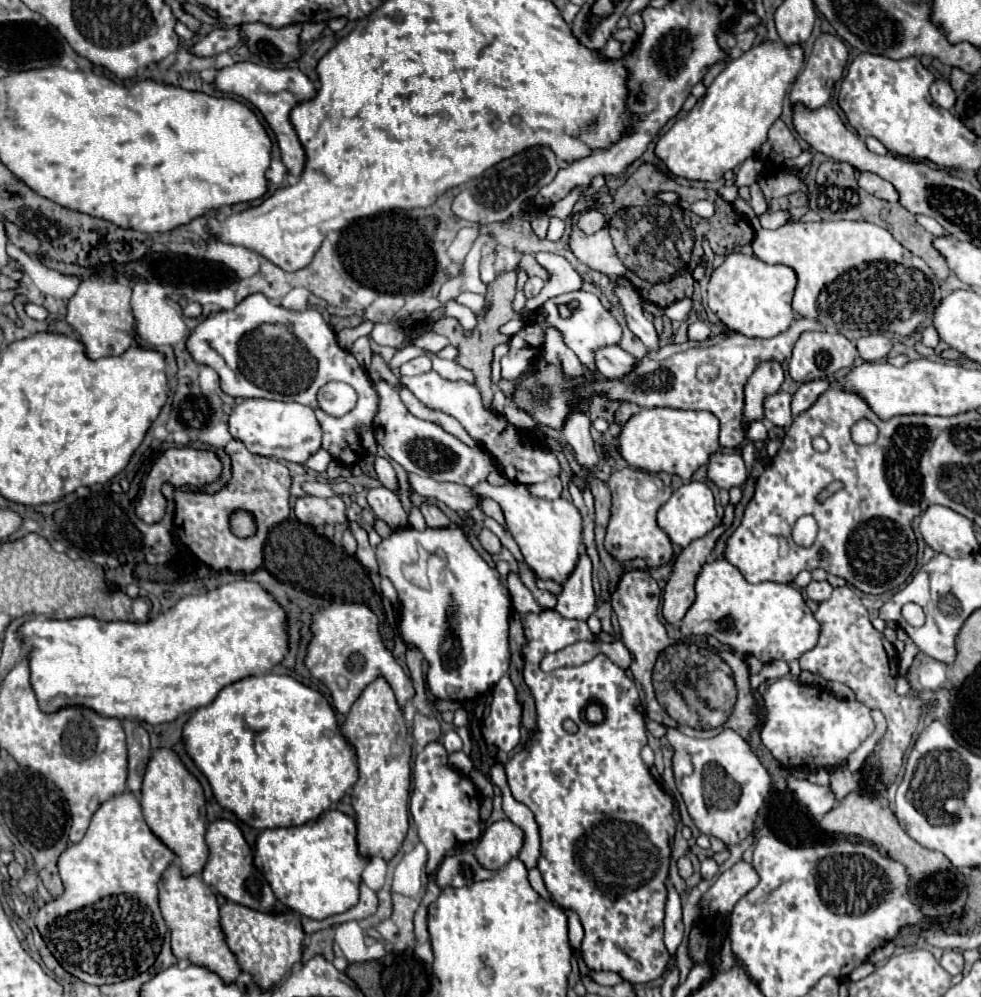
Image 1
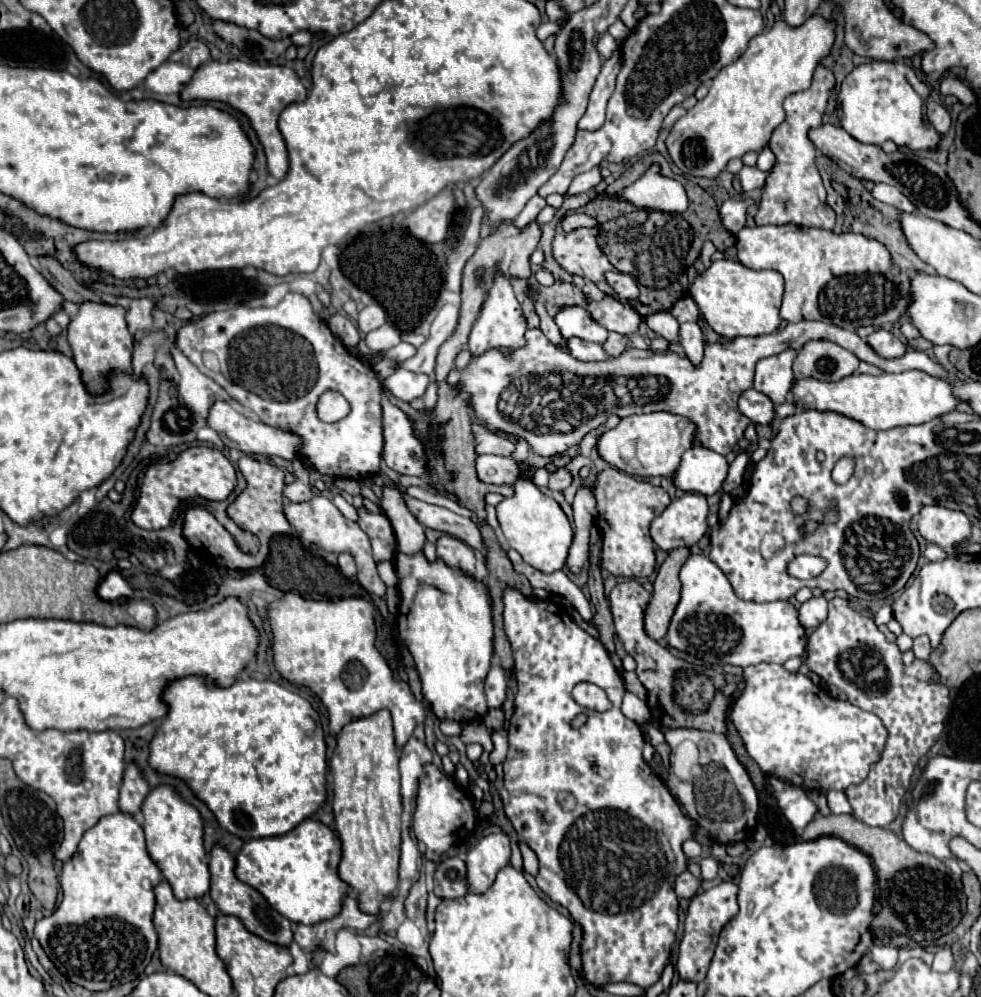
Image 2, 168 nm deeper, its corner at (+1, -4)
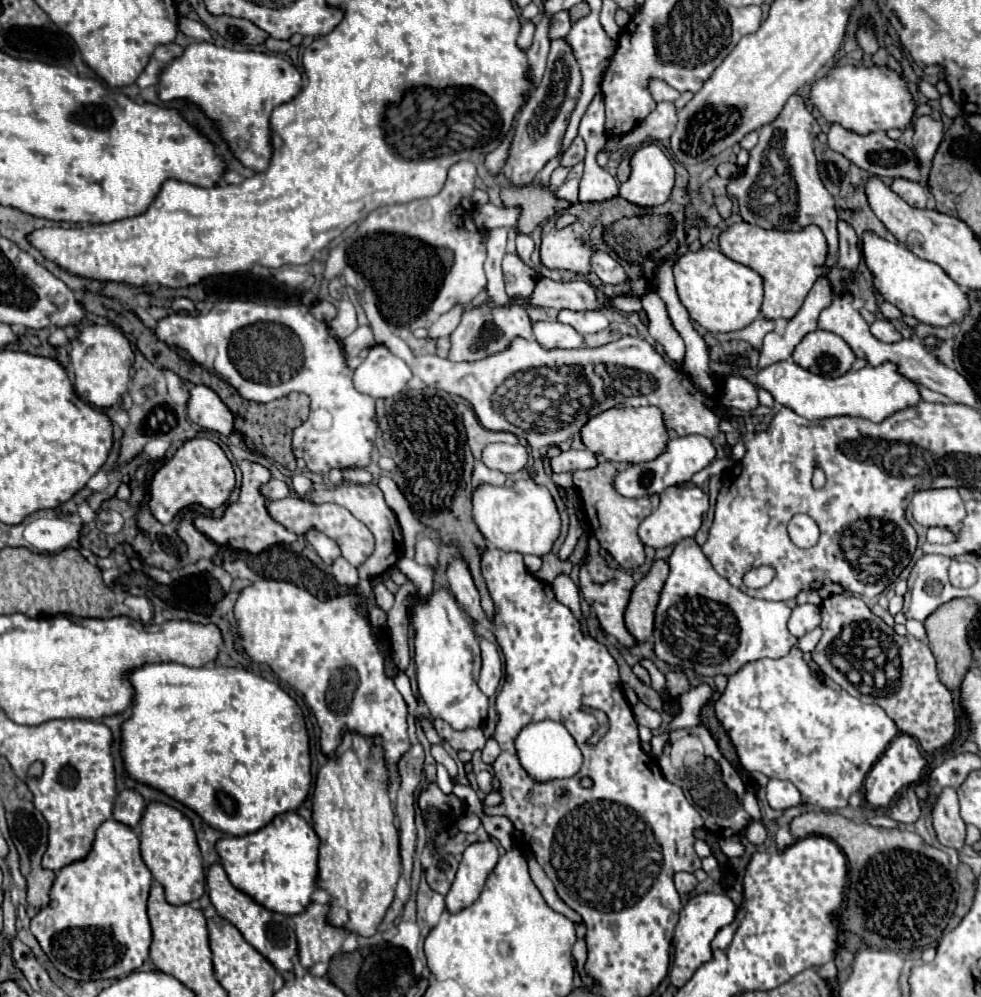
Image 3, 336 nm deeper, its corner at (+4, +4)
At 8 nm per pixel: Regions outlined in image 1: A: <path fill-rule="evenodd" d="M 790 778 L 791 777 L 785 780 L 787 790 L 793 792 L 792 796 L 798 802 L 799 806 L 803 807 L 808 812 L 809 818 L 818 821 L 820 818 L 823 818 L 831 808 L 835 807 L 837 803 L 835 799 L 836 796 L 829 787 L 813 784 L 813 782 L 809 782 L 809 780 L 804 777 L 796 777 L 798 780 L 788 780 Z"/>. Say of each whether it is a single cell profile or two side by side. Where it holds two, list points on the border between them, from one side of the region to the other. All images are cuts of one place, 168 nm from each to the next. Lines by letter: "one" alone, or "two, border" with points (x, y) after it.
A: one

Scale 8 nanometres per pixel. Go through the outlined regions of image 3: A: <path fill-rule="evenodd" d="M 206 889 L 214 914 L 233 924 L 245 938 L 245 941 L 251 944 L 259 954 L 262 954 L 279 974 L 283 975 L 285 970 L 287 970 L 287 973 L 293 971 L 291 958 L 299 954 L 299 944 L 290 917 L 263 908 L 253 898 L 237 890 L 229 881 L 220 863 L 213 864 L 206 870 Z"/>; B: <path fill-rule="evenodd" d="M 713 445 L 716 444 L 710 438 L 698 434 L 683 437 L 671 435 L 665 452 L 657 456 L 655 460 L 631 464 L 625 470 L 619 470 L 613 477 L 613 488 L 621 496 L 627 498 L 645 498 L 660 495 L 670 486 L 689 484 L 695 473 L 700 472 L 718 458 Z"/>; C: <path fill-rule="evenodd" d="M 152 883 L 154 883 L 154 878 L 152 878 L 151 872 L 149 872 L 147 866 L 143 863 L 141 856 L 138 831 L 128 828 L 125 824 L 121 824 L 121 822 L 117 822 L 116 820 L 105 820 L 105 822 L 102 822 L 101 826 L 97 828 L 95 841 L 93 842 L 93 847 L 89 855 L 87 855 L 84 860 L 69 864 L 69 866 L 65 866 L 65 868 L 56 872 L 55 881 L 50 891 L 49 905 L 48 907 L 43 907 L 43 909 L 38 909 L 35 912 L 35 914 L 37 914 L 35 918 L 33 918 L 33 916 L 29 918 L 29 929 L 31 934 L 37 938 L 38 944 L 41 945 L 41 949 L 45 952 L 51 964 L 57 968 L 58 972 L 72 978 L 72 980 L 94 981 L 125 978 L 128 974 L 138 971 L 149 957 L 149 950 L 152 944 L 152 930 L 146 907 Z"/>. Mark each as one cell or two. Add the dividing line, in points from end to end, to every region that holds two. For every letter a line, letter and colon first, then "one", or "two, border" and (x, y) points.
A: one
B: one
C: one

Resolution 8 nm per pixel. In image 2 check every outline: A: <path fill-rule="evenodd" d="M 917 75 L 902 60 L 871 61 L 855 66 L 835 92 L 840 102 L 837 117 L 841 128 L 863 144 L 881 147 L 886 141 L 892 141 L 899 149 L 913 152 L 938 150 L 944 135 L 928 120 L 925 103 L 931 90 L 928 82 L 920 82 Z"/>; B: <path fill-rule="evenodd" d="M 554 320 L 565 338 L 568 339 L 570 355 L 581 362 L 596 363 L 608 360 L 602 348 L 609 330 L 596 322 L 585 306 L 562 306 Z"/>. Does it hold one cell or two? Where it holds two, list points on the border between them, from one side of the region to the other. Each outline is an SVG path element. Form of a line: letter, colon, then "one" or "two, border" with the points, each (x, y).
A: one
B: two, border (568, 339), (574, 336), (580, 337), (601, 345)

